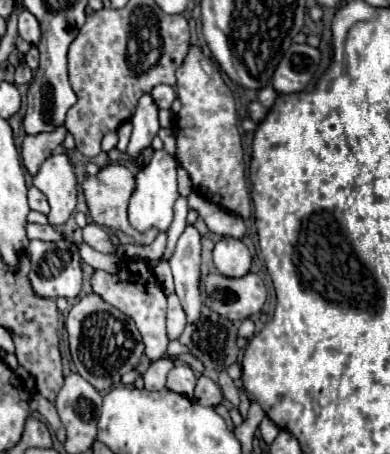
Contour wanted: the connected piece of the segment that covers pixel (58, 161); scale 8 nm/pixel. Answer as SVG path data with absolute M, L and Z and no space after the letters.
M62 153L48 157L40 165L34 177L34 185L48 197L48 223L54 227L64 225L76 207L76 177L68 155Z

